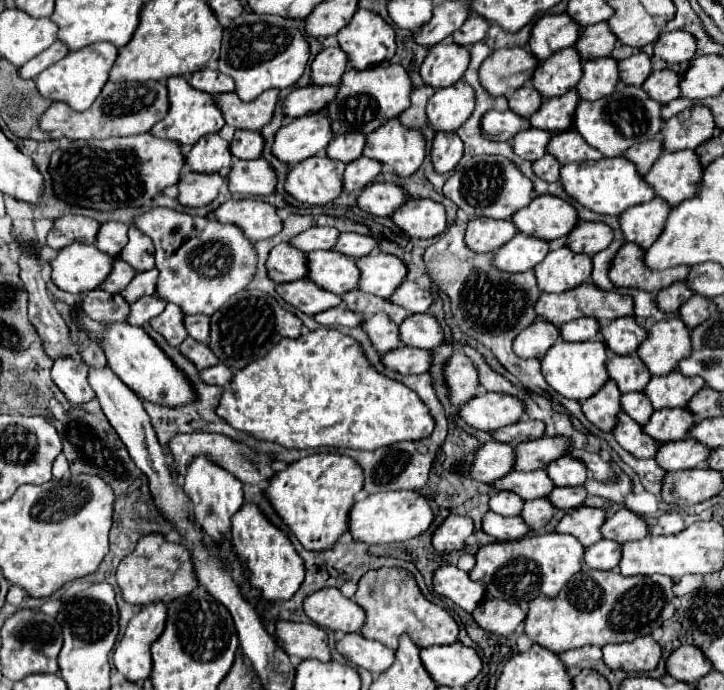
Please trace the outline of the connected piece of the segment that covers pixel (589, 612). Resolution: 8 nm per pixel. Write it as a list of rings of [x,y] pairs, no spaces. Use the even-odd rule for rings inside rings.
[[[583,570],[575,574],[557,598],[537,596],[529,602],[529,612],[525,618],[525,634],[539,646],[549,648],[553,652],[565,652],[571,648],[579,648],[583,644],[605,646],[609,642],[633,642],[637,636],[647,636],[653,628],[659,628],[667,618],[675,614],[673,606],[673,580],[669,576],[653,574],[653,576],[623,576],[619,572],[603,572],[603,570]]]

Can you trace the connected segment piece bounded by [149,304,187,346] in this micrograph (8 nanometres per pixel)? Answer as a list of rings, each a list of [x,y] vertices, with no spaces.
[[[169,304],[159,316],[155,316],[149,324],[167,338],[167,342],[171,346],[179,346],[185,338],[187,338],[187,330],[183,328],[185,314],[181,314],[181,310],[177,310],[177,306]]]

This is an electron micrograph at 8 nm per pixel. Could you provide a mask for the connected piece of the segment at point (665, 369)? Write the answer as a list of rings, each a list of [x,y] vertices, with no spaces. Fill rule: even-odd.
[[[681,318],[661,320],[649,328],[647,340],[637,348],[637,356],[645,362],[653,376],[669,374],[681,358],[691,350],[691,332]]]

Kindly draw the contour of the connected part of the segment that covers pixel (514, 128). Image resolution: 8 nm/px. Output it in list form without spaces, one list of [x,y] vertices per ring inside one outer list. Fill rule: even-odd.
[[[489,110],[483,120],[481,120],[481,128],[483,132],[493,138],[493,140],[511,140],[513,134],[531,128],[529,122],[521,116],[517,116],[515,112],[507,110],[507,112],[497,112],[497,110]]]

